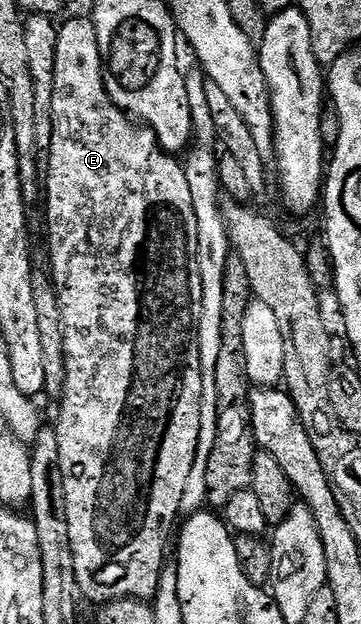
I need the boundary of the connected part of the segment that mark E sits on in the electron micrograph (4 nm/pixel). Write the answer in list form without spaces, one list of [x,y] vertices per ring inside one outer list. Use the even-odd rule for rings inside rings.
[[[90,18],[84,20],[67,20],[58,25],[59,37],[57,38],[57,66],[55,67],[55,85],[53,86],[53,138],[51,148],[45,153],[45,204],[47,200],[47,220],[55,227],[55,272],[53,283],[59,294],[59,305],[63,310],[63,325],[65,326],[65,346],[67,354],[67,374],[65,376],[65,390],[61,397],[63,405],[59,408],[59,424],[54,427],[61,442],[61,474],[65,482],[65,506],[69,514],[69,542],[73,546],[73,562],[77,566],[77,582],[80,593],[91,600],[96,600],[96,605],[102,606],[109,600],[120,600],[126,596],[134,596],[136,600],[154,601],[158,594],[159,580],[167,559],[167,543],[172,543],[173,533],[177,528],[177,521],[183,512],[183,499],[189,491],[193,479],[191,471],[195,468],[195,455],[199,452],[199,435],[203,432],[203,363],[199,353],[199,319],[203,313],[203,279],[199,269],[199,243],[197,242],[197,214],[193,210],[193,193],[189,190],[189,178],[185,178],[183,164],[172,153],[159,144],[159,138],[154,129],[142,122],[136,122],[122,108],[118,108],[107,92],[107,84],[103,81],[103,55],[97,42],[95,22]]]

